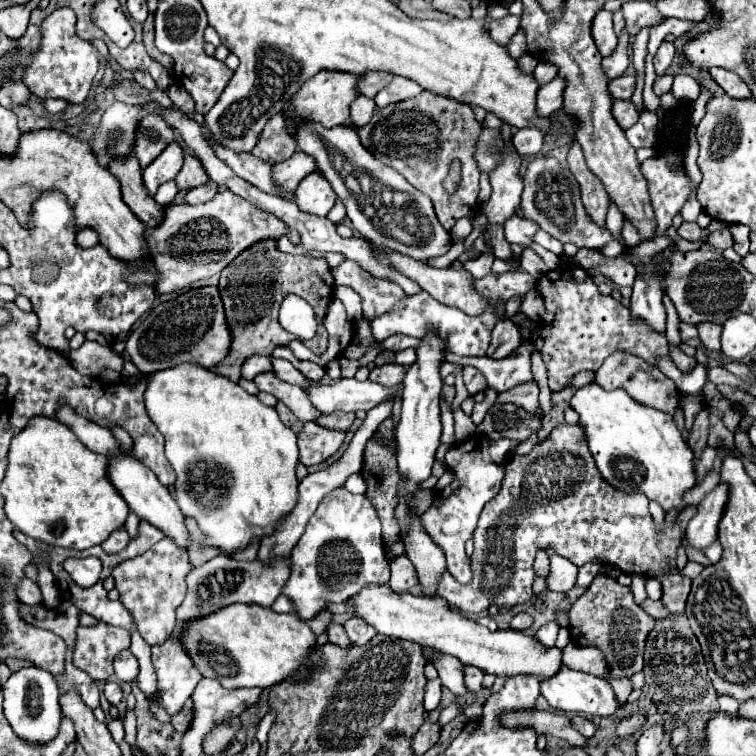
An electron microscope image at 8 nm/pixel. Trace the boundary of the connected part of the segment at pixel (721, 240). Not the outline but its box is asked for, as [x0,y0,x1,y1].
[708,228,734,250]

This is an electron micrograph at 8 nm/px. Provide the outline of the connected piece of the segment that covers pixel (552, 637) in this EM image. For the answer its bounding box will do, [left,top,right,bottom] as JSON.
[534,622,558,646]

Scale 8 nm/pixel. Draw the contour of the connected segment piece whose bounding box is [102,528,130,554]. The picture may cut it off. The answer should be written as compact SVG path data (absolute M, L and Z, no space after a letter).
M120 528L118 532L114 532L114 536L110 536L106 540L106 544L102 544L102 548L108 552L108 554L114 554L114 552L120 552L126 548L126 544L130 542L130 536L124 528Z

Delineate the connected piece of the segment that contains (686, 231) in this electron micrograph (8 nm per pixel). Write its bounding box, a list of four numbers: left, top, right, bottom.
[678,222,702,242]

